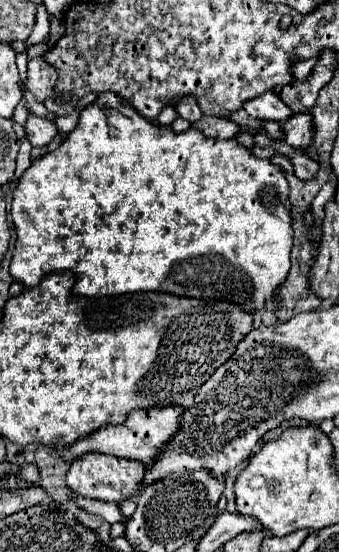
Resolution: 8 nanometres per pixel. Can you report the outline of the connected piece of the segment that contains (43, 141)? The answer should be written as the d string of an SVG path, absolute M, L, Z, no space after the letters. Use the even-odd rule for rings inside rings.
M28 115L24 129L26 129L26 137L32 143L32 147L48 145L54 139L54 135L58 133L56 125L50 119L36 117L36 115Z

